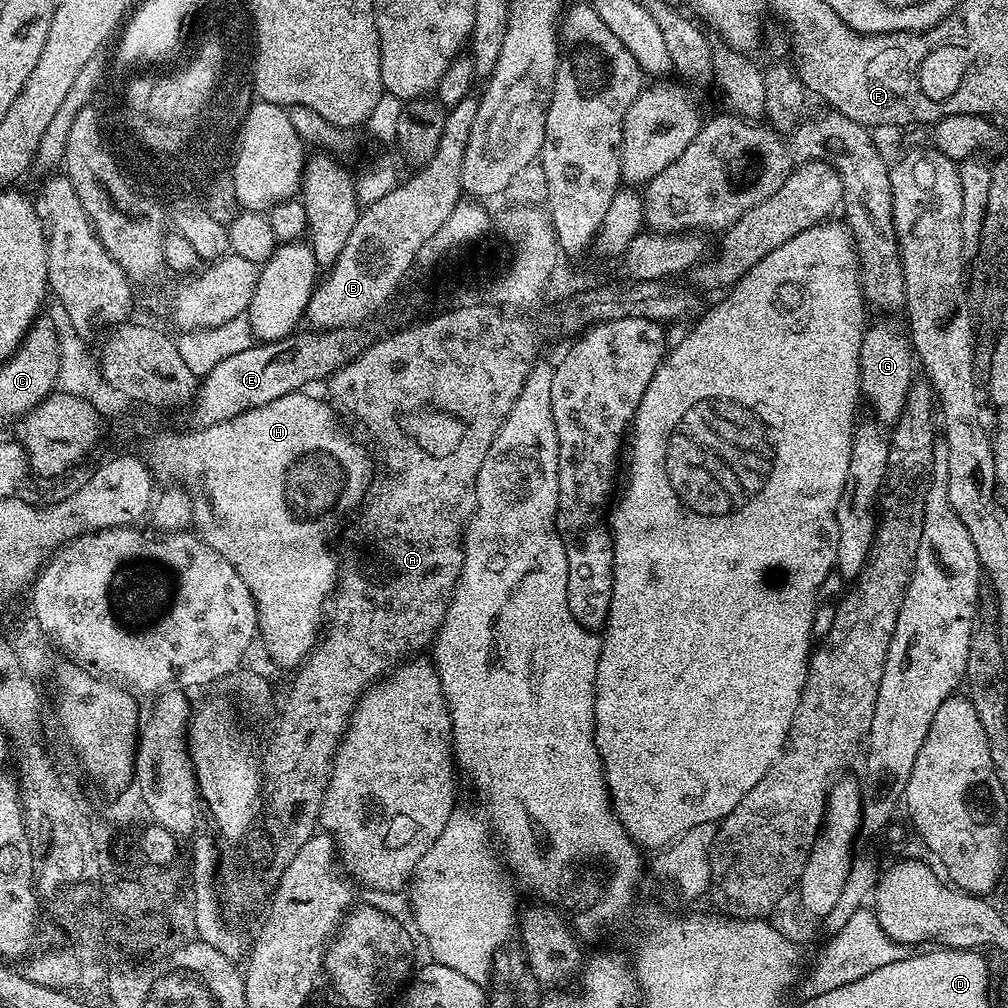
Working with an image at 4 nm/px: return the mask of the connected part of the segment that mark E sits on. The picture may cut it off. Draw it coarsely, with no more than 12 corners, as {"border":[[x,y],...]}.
{"border":[[359,327],[253,343],[199,381],[205,428],[327,381],[368,347]]}

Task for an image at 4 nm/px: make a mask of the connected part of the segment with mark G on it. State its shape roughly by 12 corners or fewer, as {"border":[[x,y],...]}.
{"border":[[884,318],[865,329],[861,395],[893,425],[914,383],[907,331]]}

